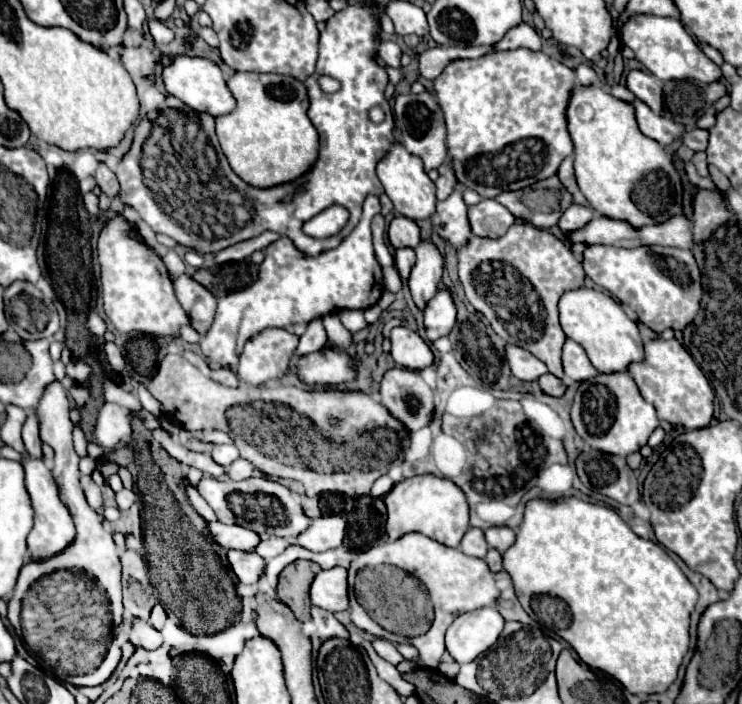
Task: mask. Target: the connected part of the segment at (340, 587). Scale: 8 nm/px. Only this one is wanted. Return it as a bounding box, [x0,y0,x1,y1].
[311,567,349,613]

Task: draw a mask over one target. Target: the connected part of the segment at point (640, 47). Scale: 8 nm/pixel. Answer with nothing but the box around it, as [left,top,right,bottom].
[623,13,721,83]

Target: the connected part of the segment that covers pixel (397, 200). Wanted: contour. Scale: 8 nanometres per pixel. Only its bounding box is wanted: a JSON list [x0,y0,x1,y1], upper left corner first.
[377,141,437,221]

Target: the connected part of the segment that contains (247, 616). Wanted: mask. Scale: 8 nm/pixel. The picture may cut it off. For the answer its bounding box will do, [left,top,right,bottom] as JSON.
[173,605,257,673]

